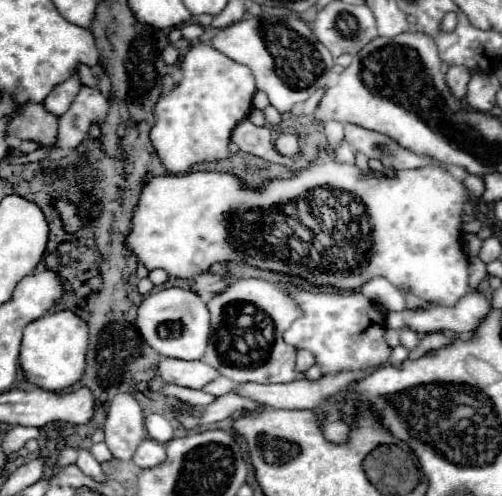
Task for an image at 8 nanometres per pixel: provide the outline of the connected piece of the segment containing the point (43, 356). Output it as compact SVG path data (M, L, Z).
M71 310L47 312L39 320L31 322L23 332L21 344L21 368L25 378L43 390L67 390L85 374L85 356L89 346L87 322Z

